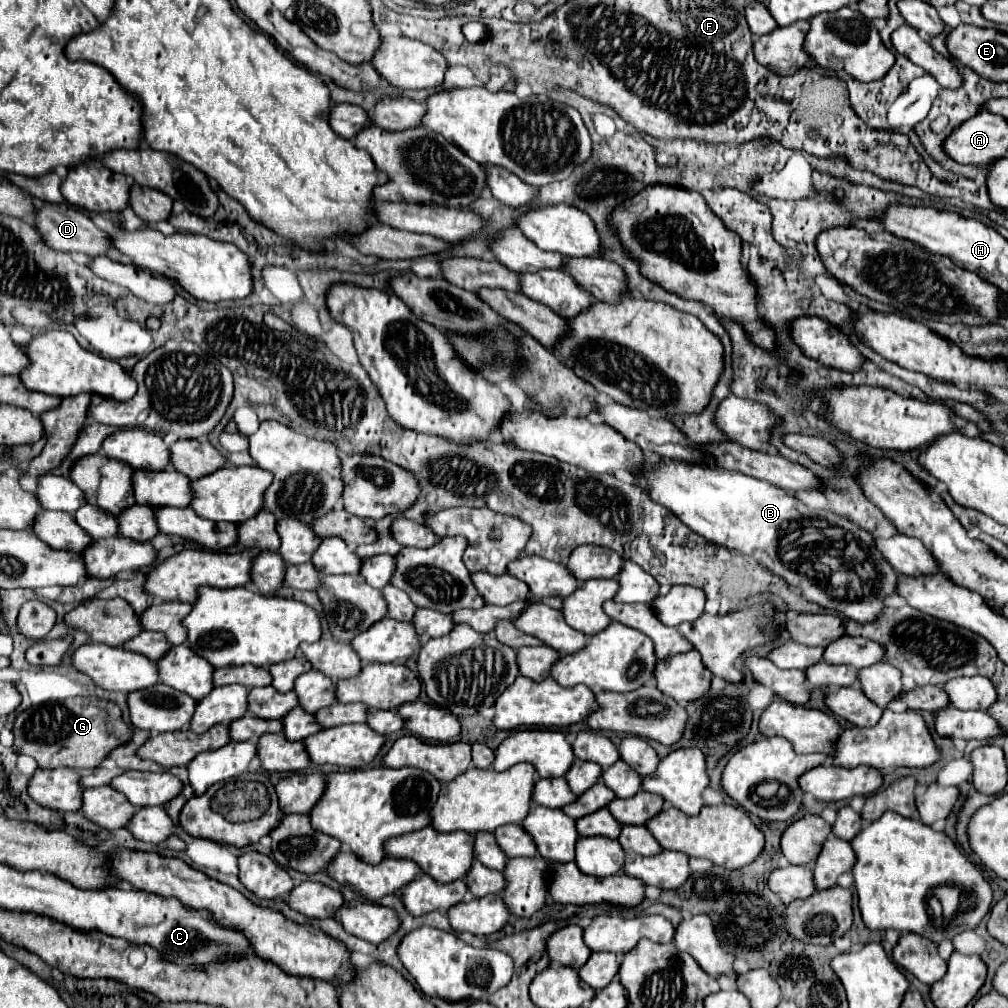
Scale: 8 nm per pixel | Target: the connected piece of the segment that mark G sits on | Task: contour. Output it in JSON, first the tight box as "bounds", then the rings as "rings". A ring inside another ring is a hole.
{"bounds":[13,697,133,769],"rings":[[[71,697],[23,711],[15,719],[13,733],[21,753],[33,757],[41,769],[95,769],[113,749],[129,743],[133,737],[131,727],[123,723],[121,709],[113,701],[97,697]]]}

